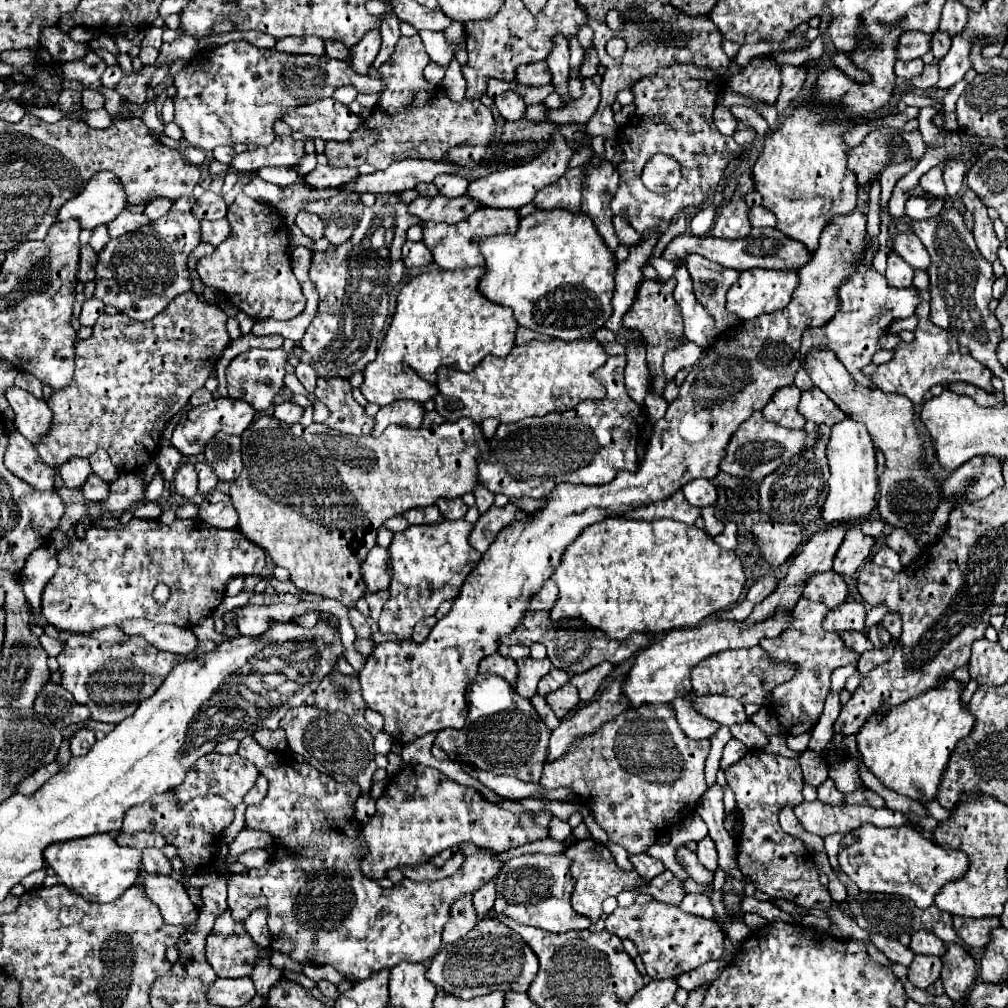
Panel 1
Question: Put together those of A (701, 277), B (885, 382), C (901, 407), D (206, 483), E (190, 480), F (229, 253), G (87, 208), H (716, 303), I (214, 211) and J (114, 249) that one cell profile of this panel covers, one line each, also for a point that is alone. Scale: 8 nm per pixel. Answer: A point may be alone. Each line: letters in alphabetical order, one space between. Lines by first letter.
A H
B
C
D
E
F
G
I
J

